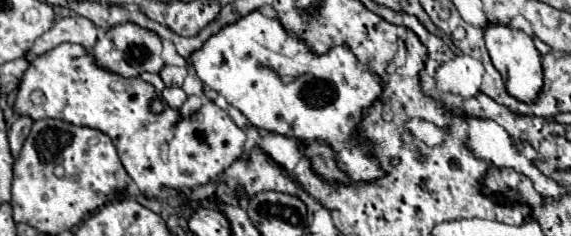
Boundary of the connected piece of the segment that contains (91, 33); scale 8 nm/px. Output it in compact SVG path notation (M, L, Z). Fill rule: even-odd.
M81 16L63 18L63 20L55 22L49 32L45 32L41 38L35 40L35 44L25 52L25 58L29 62L33 62L35 58L39 58L45 52L53 50L55 46L59 46L61 42L75 42L75 44L83 46L87 52L91 52L91 48L97 42L97 28L93 26L93 22L89 22L87 18L81 18Z

